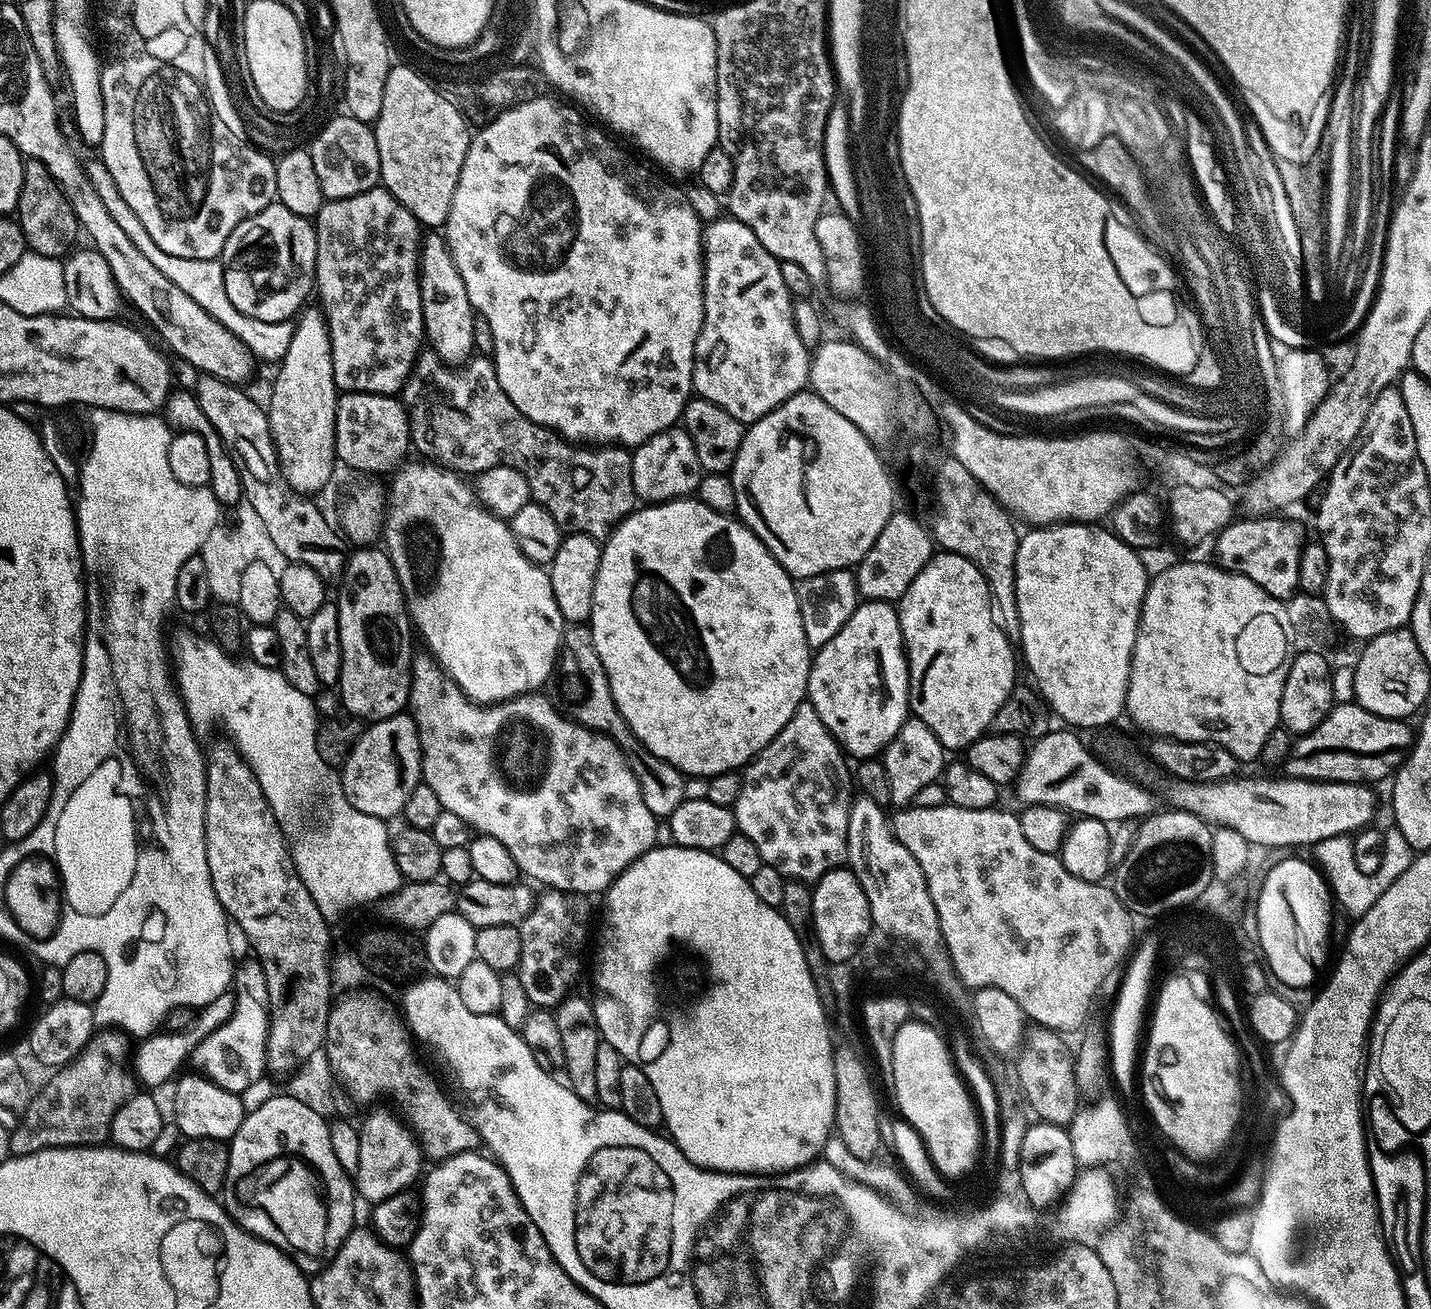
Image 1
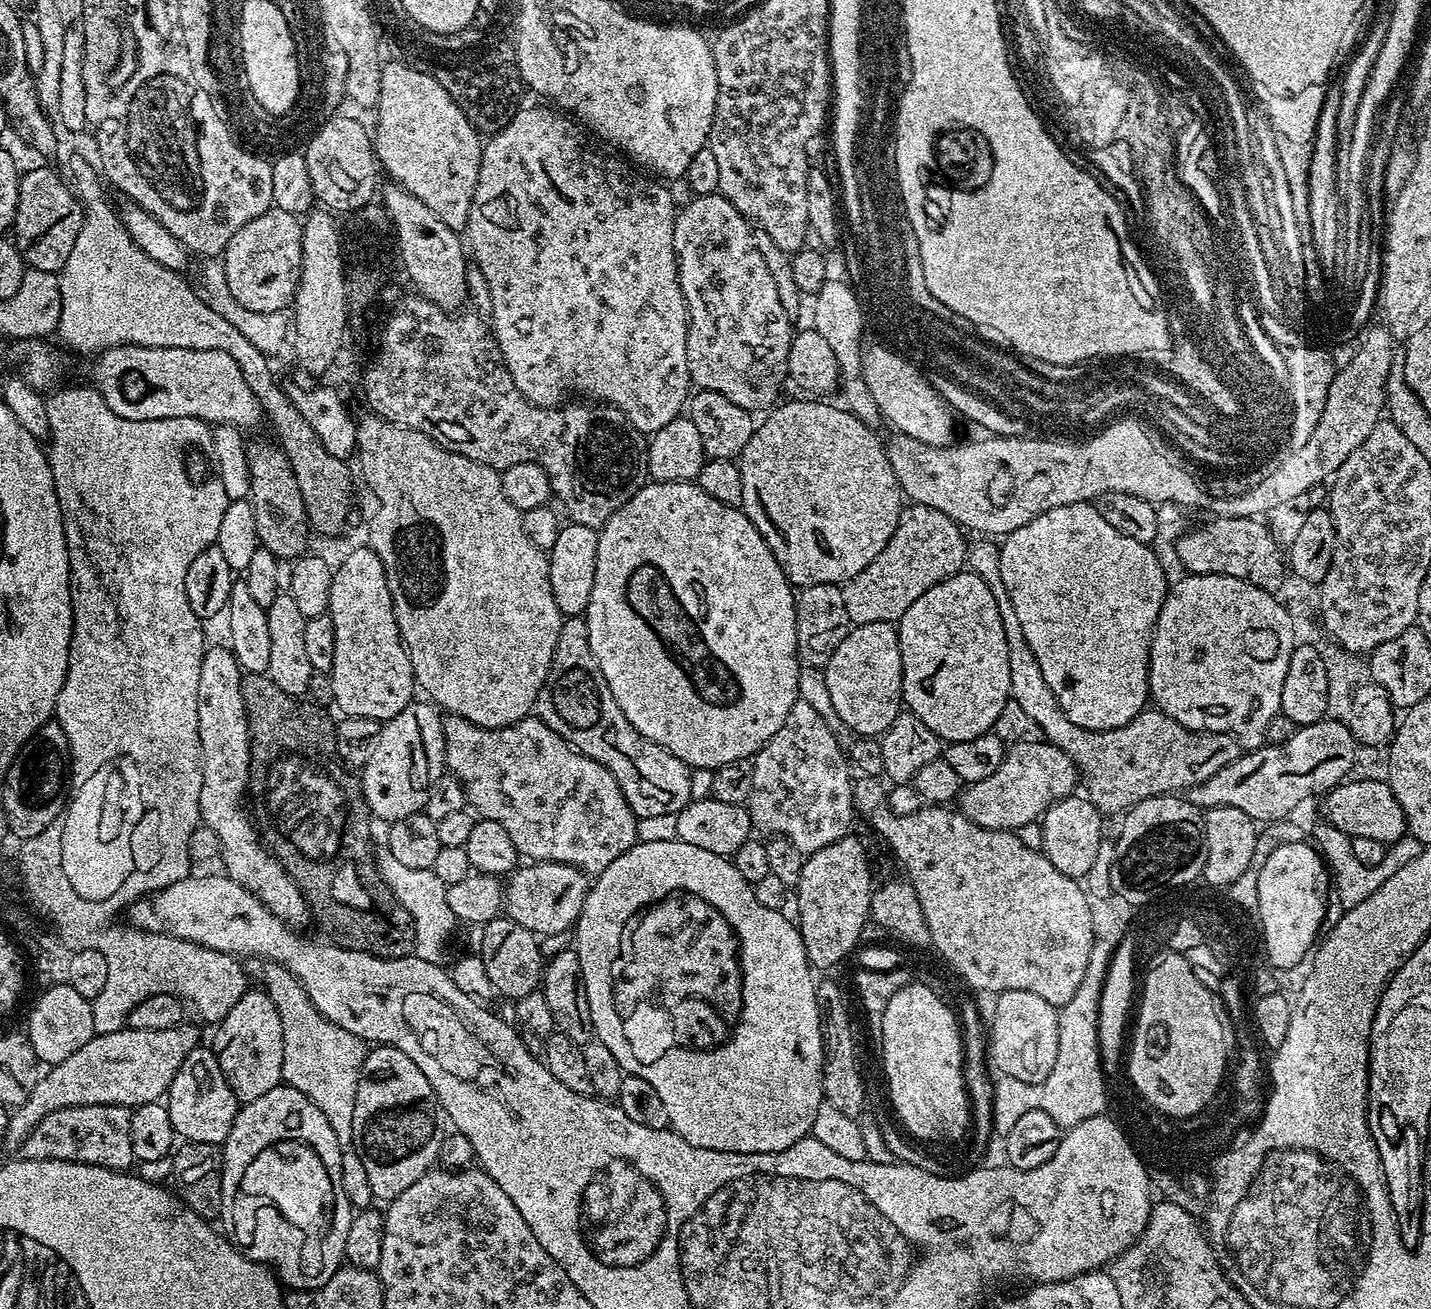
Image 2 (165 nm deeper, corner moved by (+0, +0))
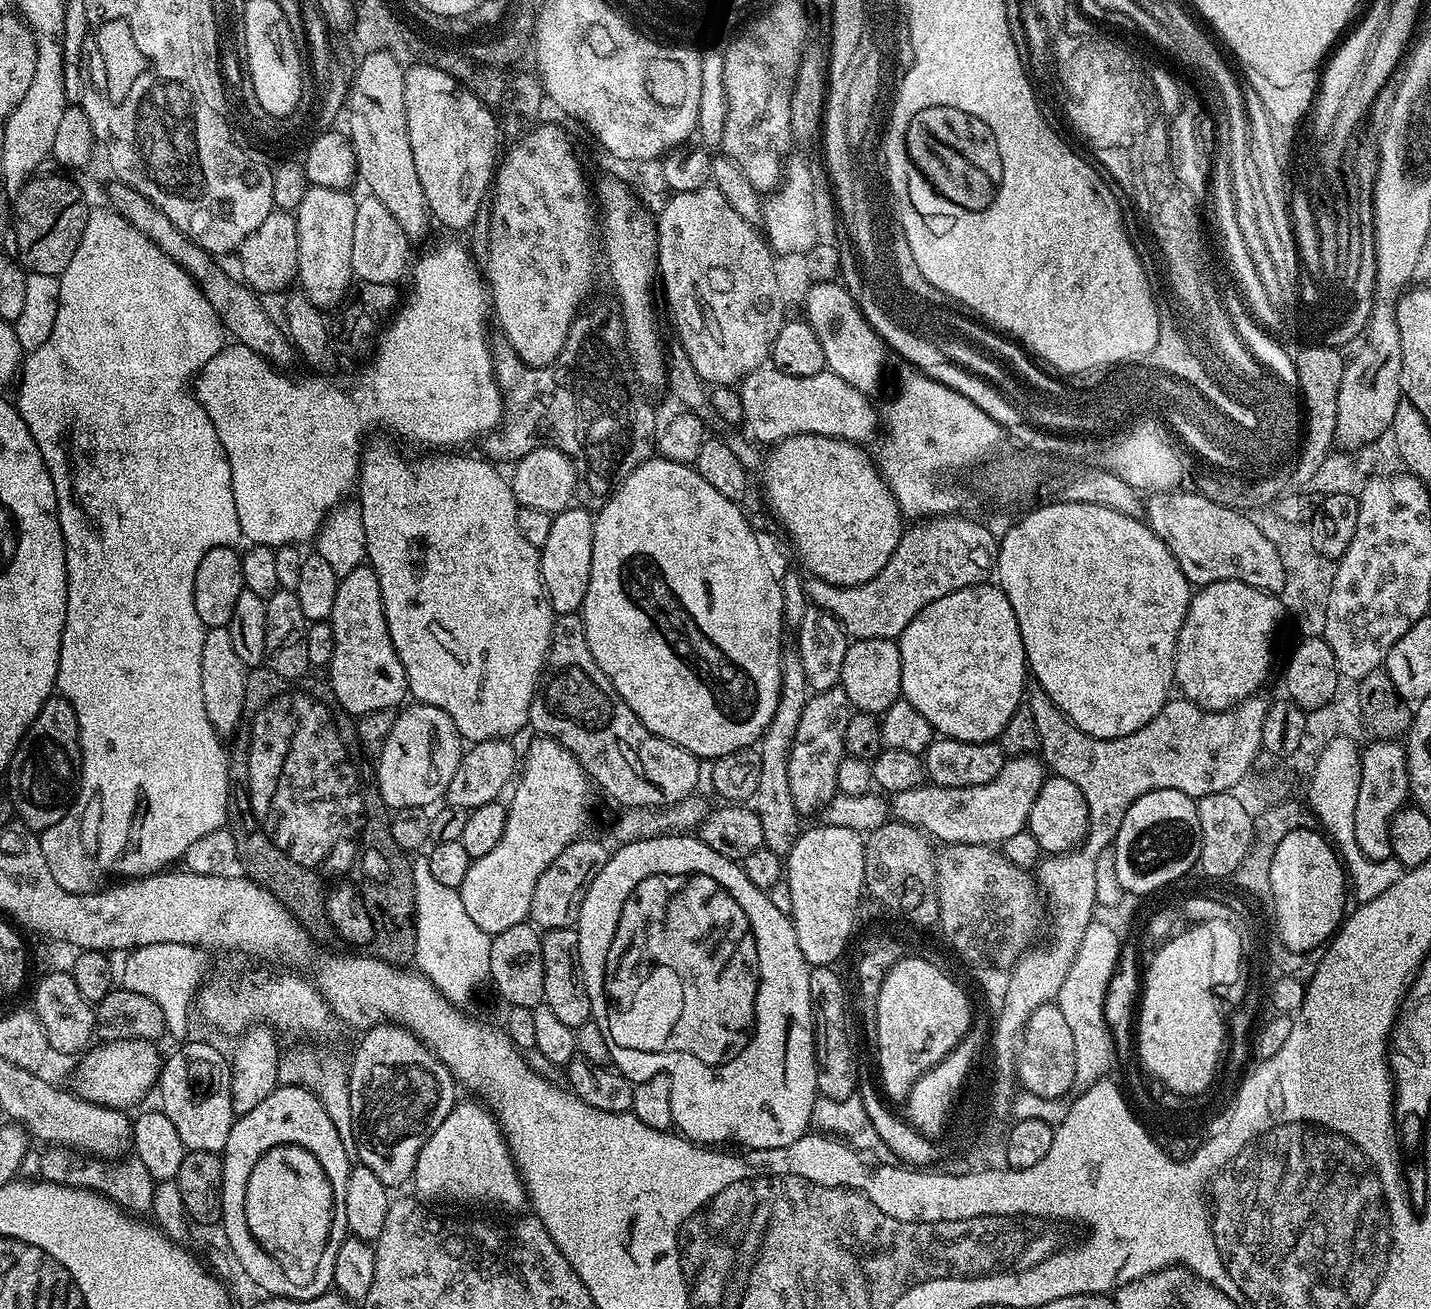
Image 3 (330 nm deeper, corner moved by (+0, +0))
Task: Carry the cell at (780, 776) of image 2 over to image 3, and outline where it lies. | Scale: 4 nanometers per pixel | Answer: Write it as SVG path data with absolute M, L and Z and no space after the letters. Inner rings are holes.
M839 686L809 695L806 710L802 710L802 718L798 718L792 749L788 752L790 794L801 817L808 818L815 812L817 815L838 795L838 768L846 755L846 726L853 711L846 690Z

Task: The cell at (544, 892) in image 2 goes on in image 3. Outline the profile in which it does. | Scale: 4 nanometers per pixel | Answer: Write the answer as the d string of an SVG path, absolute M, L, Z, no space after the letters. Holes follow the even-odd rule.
M577 838L542 870L542 878L538 878L538 886L534 886L534 898L530 902L528 915L537 929L570 928L580 919L582 902L598 874L602 874L602 866L606 866L610 855L596 840Z

